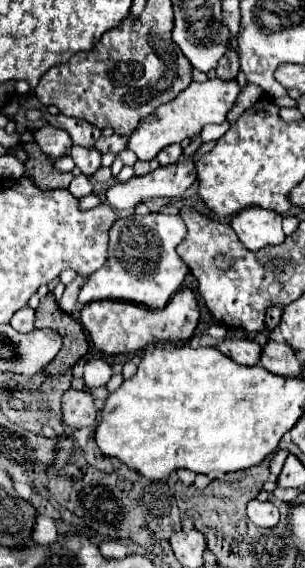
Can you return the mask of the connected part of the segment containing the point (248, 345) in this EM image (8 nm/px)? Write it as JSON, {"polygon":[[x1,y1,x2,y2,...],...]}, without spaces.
{"polygon":[[226,338,218,342,216,348,242,366,256,366,262,354,262,346,256,340,246,340,246,338]]}

